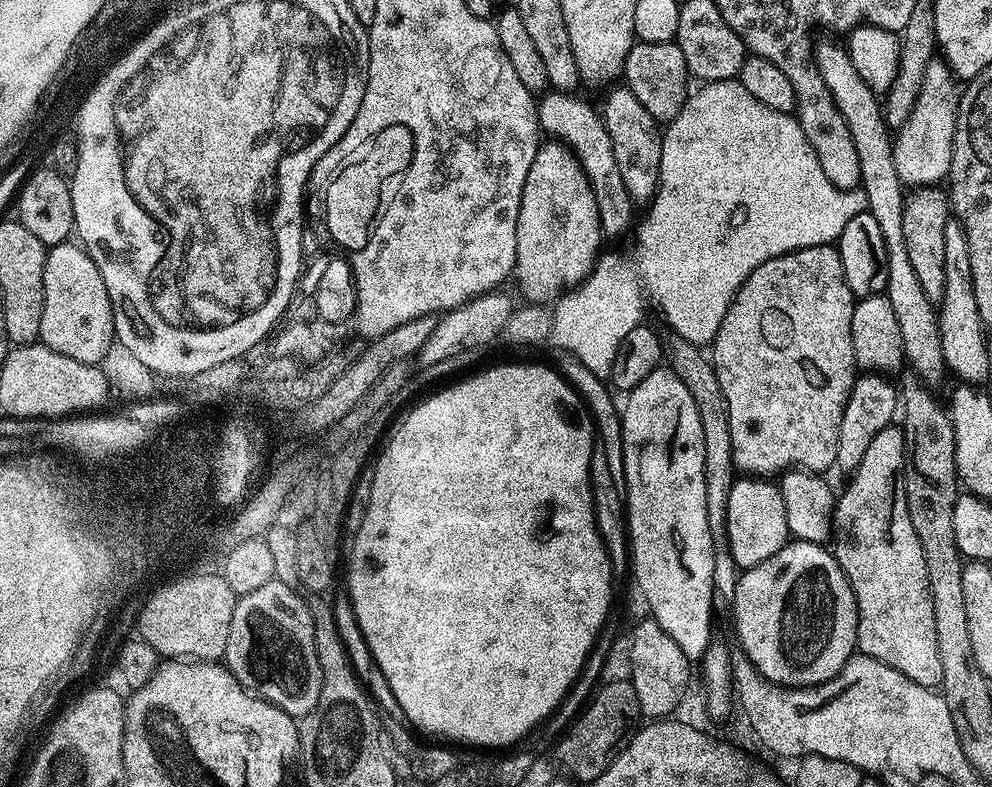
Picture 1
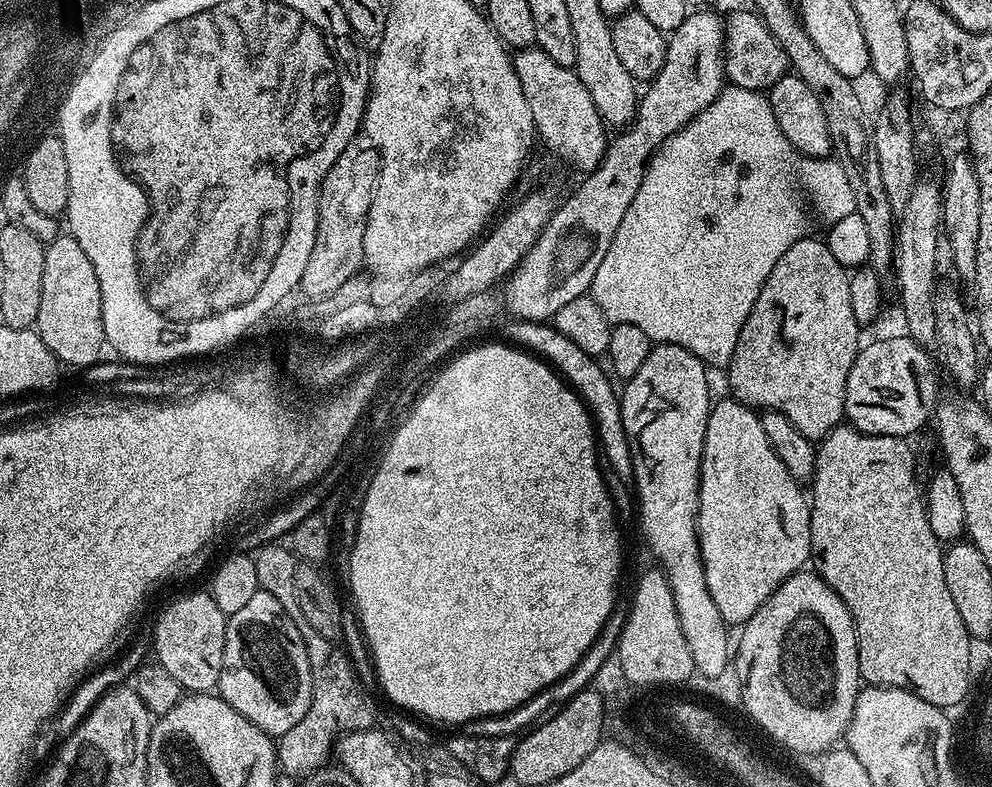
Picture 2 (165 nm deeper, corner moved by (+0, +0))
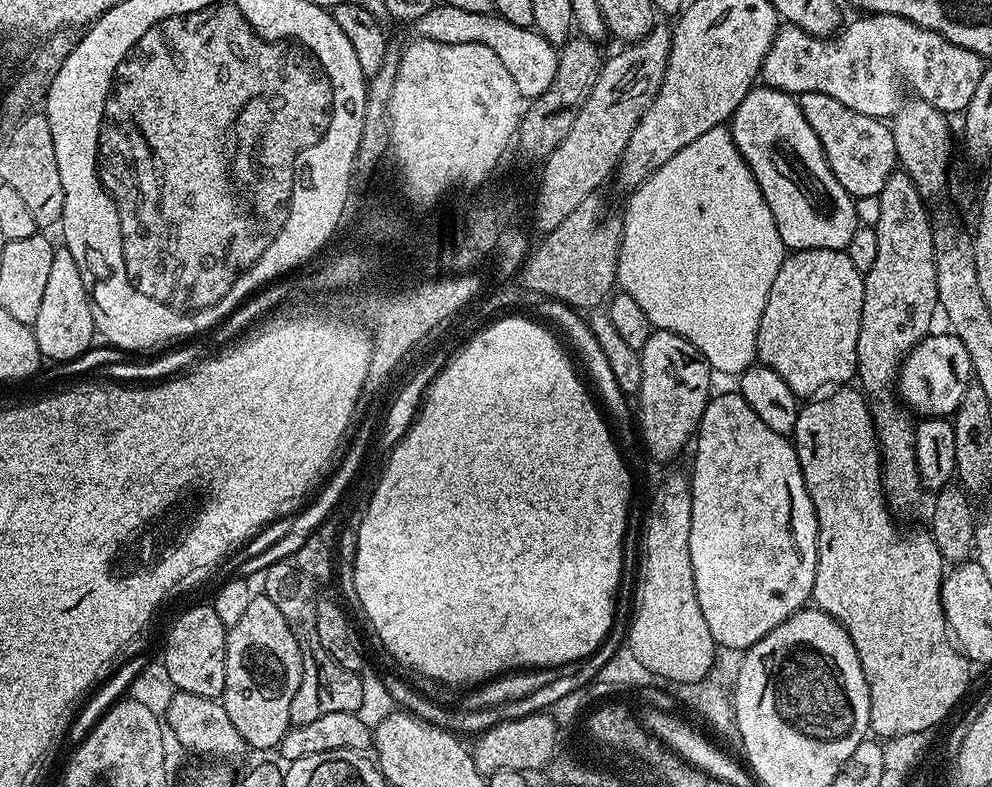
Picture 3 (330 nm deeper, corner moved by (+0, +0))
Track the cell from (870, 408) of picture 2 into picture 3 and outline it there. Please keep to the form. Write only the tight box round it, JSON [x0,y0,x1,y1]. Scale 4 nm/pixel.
[899,331,974,418]

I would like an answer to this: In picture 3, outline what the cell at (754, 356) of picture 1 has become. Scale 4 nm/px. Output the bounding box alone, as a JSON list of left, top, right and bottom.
[756,248,864,398]

